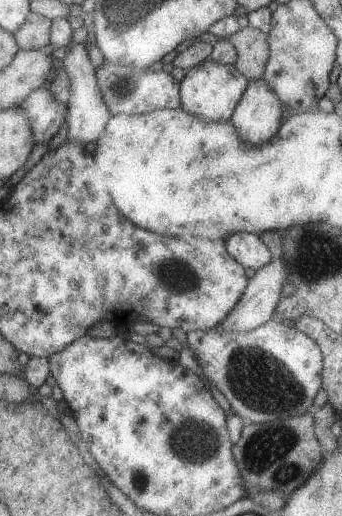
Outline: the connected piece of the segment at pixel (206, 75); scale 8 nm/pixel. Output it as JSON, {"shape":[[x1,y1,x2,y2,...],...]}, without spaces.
{"shape":[[208,57,200,65,189,68,181,80,181,108,186,112,204,118,206,121,224,122,229,120,236,103,246,88,247,81,247,78,243,77,234,65,218,64]]}

